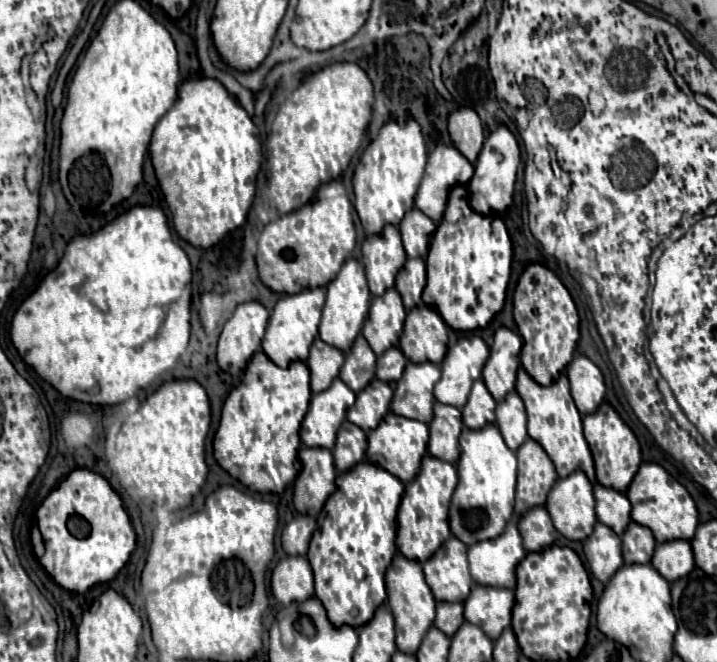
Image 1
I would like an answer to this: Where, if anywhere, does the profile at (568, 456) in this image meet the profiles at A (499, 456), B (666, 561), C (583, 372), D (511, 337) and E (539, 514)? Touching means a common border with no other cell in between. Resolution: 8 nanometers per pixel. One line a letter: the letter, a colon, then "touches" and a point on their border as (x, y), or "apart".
A: apart
B: apart
C: touches (571, 395)
D: touches (516, 376)
E: apart

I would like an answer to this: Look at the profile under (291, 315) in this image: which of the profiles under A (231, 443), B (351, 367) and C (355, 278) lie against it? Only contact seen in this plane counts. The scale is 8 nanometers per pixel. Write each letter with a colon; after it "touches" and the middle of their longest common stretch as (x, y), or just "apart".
A: touches (277, 364)
B: apart
C: touches (321, 312)

